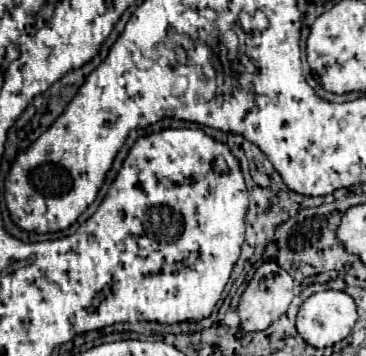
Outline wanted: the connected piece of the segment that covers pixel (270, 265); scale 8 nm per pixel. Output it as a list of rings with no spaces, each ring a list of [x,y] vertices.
[[[265,262],[257,268],[253,280],[245,288],[241,302],[239,302],[239,316],[241,316],[241,328],[245,332],[265,330],[271,322],[275,322],[279,316],[283,316],[293,300],[293,278],[279,268],[275,262]]]

